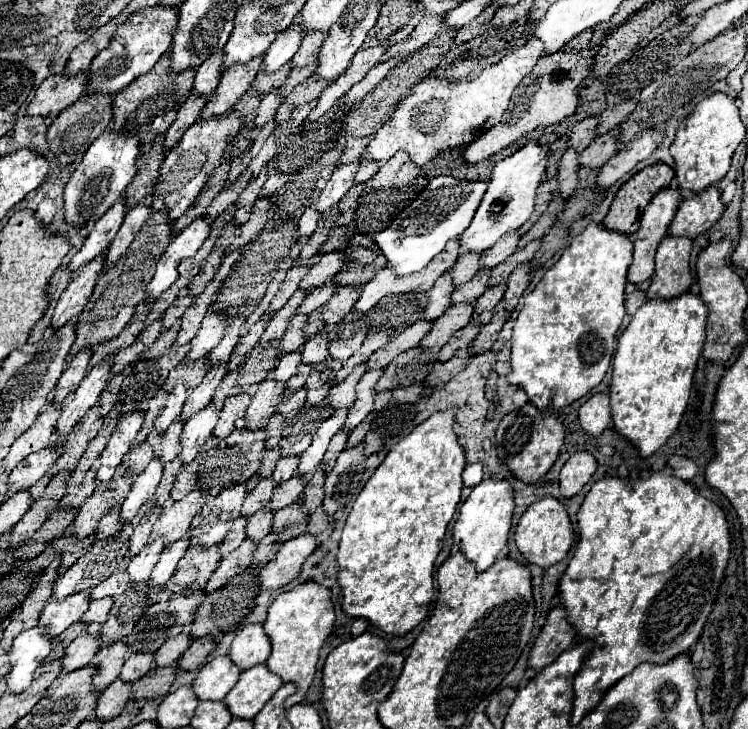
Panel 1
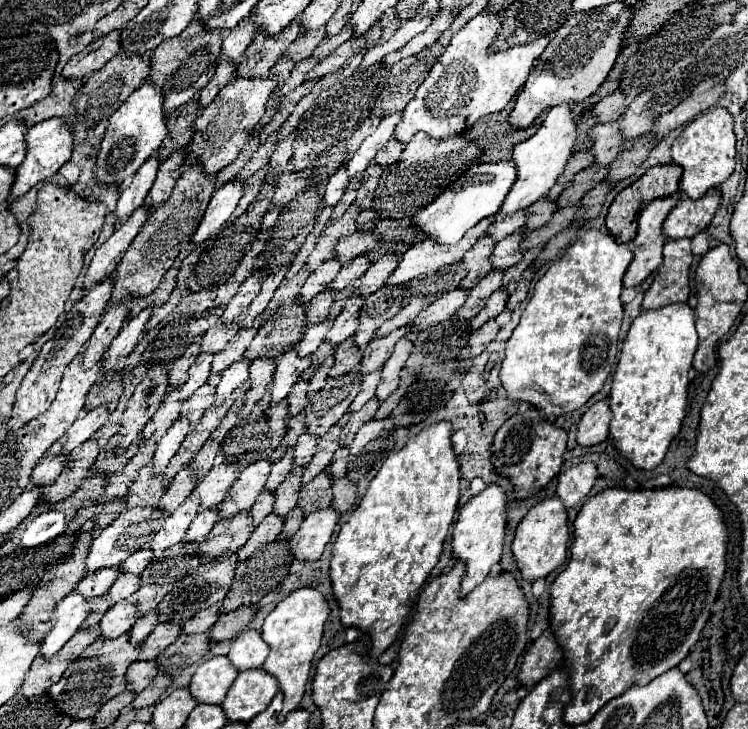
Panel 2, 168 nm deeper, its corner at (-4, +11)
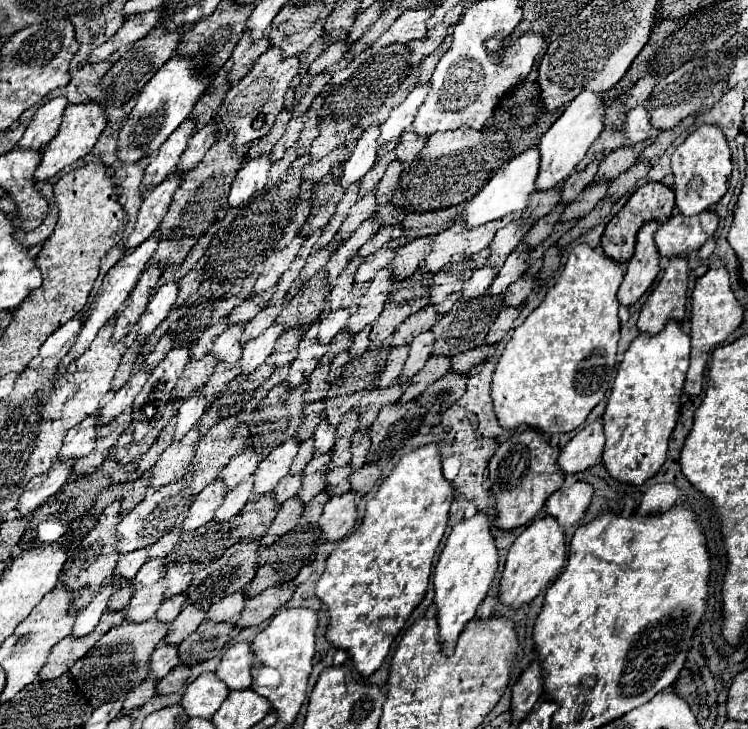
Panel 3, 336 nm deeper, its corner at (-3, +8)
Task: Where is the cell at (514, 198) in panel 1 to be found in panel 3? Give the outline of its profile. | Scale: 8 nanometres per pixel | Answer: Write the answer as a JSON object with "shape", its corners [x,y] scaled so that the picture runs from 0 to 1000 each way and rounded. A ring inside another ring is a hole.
{"shape":[[[793,125],[774,128],[771,136],[755,147],[750,160],[737,171],[737,177],[731,182],[723,185],[723,191],[718,196],[718,204],[721,204],[721,240],[715,248],[718,262],[742,257],[745,251],[750,251],[753,246],[758,246],[766,237],[769,226],[782,215],[787,199],[806,180],[806,174],[809,174],[806,158],[809,158],[809,147],[803,139],[803,128],[793,128]]]}

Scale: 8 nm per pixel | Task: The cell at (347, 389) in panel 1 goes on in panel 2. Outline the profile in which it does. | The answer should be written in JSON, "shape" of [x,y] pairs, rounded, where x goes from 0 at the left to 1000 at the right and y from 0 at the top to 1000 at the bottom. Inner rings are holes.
{"shape":[[[543,444],[543,447],[527,453],[527,455],[516,458],[516,461],[511,461],[511,464],[500,464],[497,472],[492,472],[492,475],[487,477],[487,491],[484,491],[484,499],[481,499],[484,513],[492,513],[492,510],[508,505],[508,502],[521,491],[521,486],[527,483],[529,469],[532,469],[535,464],[540,464],[543,458],[548,458],[551,453],[553,453],[551,444]]]}

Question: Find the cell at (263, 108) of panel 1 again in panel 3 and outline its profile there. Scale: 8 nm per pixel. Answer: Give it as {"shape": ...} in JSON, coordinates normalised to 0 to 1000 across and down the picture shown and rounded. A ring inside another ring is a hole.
{"shape":[[[451,56],[451,59],[445,59],[445,62],[440,62],[440,64],[413,89],[410,103],[413,103],[413,106],[421,106],[421,103],[432,100],[437,92],[448,89],[464,67],[467,67],[467,59],[461,59],[461,56]]]}

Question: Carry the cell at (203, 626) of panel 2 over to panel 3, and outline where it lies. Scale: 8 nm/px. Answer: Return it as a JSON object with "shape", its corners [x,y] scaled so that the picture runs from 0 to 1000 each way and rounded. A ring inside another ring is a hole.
{"shape":[[[311,813],[311,816],[303,816],[301,822],[290,824],[282,830],[282,835],[277,838],[277,849],[282,852],[306,852],[306,855],[314,855],[322,844],[328,833],[328,816],[325,813]]]}

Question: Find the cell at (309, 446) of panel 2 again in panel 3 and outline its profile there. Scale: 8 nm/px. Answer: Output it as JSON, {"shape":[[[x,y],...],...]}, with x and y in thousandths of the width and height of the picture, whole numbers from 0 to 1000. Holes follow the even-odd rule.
{"shape":[[[432,575],[418,597],[418,624],[432,624],[437,619],[443,619],[445,608],[448,608],[448,586],[440,586],[440,580]]]}

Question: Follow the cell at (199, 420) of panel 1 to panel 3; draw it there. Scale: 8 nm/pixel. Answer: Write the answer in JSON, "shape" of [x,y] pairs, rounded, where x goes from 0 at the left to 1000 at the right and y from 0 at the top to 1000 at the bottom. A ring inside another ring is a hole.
{"shape":[[[362,446],[344,465],[333,468],[325,476],[325,487],[320,492],[320,503],[322,503],[325,514],[333,514],[338,506],[344,506],[360,490],[360,484],[362,484],[370,462],[376,460],[376,454],[378,454],[378,446]]]}

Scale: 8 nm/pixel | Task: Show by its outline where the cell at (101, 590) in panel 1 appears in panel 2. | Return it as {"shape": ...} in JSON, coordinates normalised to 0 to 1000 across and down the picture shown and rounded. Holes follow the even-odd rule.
{"shape":[[[184,754],[184,757],[179,757],[168,771],[163,771],[163,785],[187,787],[187,785],[203,771],[203,765],[206,765],[203,754]]]}

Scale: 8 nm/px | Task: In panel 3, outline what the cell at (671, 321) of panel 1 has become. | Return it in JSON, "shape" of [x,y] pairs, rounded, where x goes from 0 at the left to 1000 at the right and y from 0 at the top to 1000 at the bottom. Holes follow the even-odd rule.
{"shape":[[[892,440],[878,460],[854,457],[833,487],[820,534],[806,567],[809,616],[806,635],[817,654],[860,665],[889,635],[894,599],[905,583],[910,536],[921,503],[924,462],[910,454],[908,440]]]}

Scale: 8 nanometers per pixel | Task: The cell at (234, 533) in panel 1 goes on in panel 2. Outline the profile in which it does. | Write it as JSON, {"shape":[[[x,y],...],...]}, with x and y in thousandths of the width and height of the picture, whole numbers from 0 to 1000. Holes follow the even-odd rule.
{"shape":[[[353,672],[348,680],[345,680],[345,686],[342,686],[342,691],[337,694],[337,713],[340,713],[340,719],[345,722],[361,702],[364,702],[364,697],[366,697],[366,675],[364,672]]]}

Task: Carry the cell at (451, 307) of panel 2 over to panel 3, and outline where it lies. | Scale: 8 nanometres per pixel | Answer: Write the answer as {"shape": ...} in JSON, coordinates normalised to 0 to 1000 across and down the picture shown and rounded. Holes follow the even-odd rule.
{"shape":[[[654,364],[632,372],[630,383],[624,383],[624,385],[619,388],[616,407],[619,407],[619,410],[632,410],[632,407],[646,405],[646,402],[651,399],[651,394],[656,391],[656,385],[662,383],[662,377],[664,377],[664,369],[662,369],[662,366],[654,366]]]}

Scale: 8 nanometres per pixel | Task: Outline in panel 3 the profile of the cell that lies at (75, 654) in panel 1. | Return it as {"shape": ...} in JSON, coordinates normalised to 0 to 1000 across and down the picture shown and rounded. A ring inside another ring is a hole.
{"shape":[[[207,800],[202,805],[194,805],[194,808],[186,808],[172,830],[167,833],[170,844],[167,844],[167,855],[191,855],[191,852],[199,852],[207,838],[213,835],[213,830],[218,827],[218,813],[221,813],[221,800]]]}

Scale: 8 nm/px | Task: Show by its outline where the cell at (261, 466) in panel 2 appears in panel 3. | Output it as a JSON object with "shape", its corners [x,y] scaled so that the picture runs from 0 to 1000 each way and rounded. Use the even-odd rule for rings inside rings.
{"shape":[[[389,599],[346,635],[344,646],[338,649],[338,676],[341,679],[354,679],[368,671],[373,657],[378,657],[386,649],[386,638],[392,627],[397,624],[397,616],[400,616],[397,602]]]}

